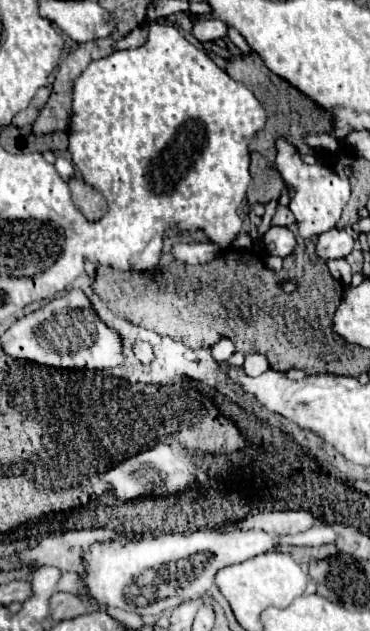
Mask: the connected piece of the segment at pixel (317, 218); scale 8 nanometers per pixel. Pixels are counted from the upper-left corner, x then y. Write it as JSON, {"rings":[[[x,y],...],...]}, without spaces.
{"rings":[[[283,142],[283,146],[279,146],[274,165],[277,166],[285,184],[293,186],[293,190],[295,190],[289,210],[297,218],[299,234],[303,238],[311,238],[311,236],[317,236],[321,232],[335,228],[337,220],[341,218],[341,210],[349,200],[349,180],[339,178],[331,168],[327,168],[323,164],[305,164],[297,150],[289,142]]]}

